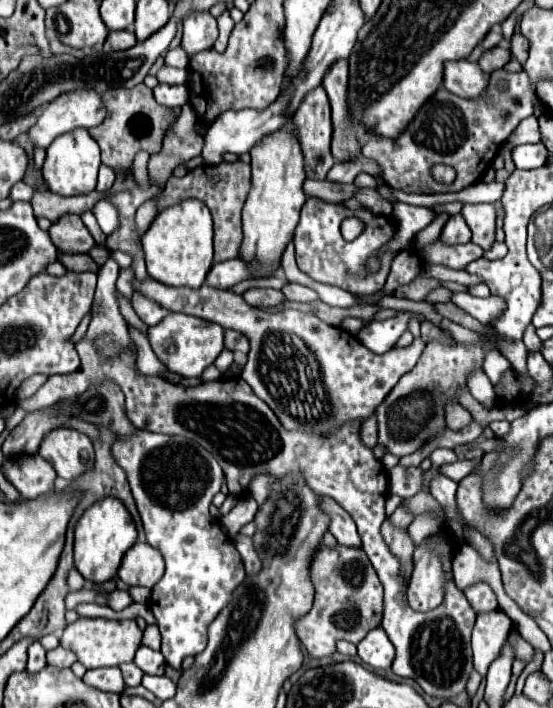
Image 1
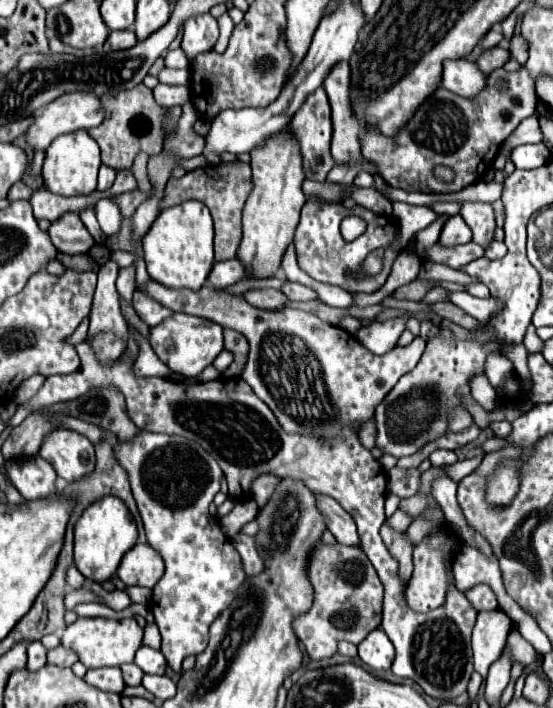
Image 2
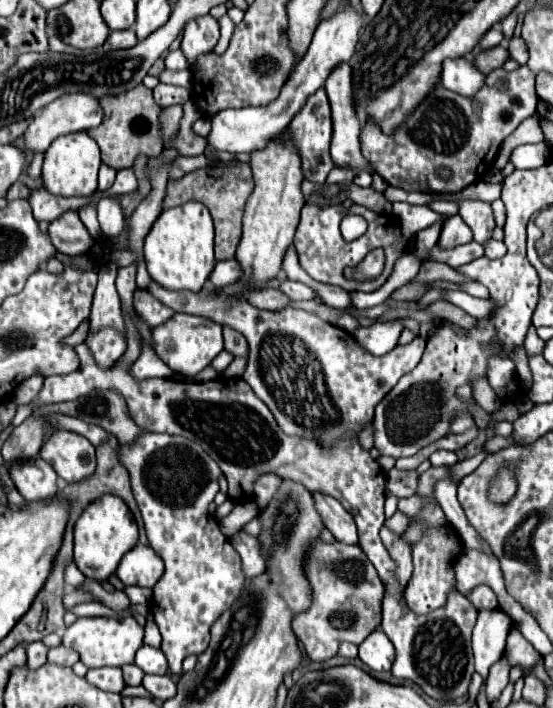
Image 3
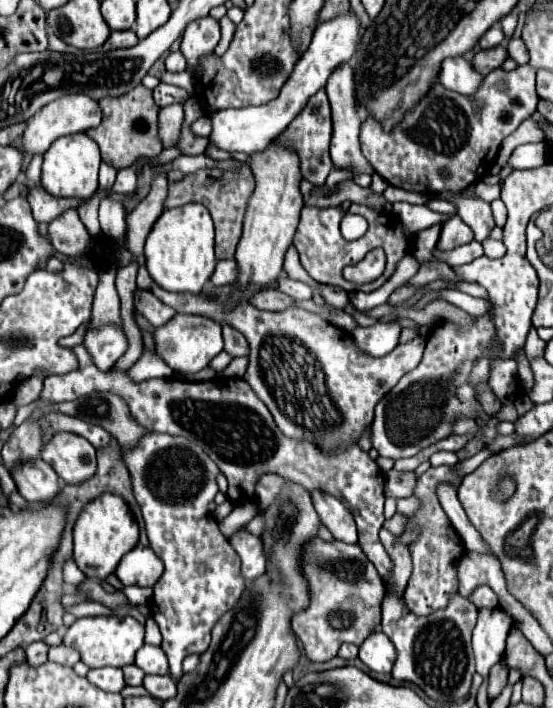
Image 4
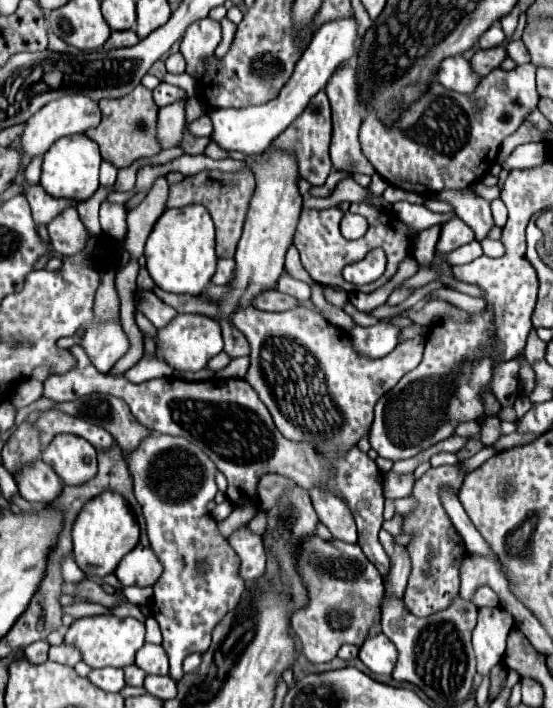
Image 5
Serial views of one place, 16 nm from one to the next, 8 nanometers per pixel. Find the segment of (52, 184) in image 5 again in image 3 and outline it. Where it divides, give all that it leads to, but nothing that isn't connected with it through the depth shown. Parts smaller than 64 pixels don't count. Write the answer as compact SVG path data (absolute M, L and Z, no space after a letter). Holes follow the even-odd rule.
M72 132L72 136L60 136L48 148L42 166L42 184L48 192L58 196L90 196L98 186L100 148L86 132Z

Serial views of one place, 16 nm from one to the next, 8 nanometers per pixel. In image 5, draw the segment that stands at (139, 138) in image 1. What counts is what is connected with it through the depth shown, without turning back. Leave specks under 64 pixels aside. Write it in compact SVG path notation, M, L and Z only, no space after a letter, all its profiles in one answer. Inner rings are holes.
M140 84L134 88L134 92L122 96L120 100L100 100L100 110L102 110L100 126L90 128L86 136L100 146L102 160L114 164L116 168L126 168L138 158L152 158L162 150L156 136L158 106L152 100L152 90Z

